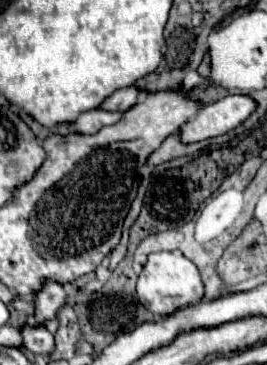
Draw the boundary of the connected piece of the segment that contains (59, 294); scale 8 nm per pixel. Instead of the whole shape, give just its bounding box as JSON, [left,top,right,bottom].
[35,282,67,326]

